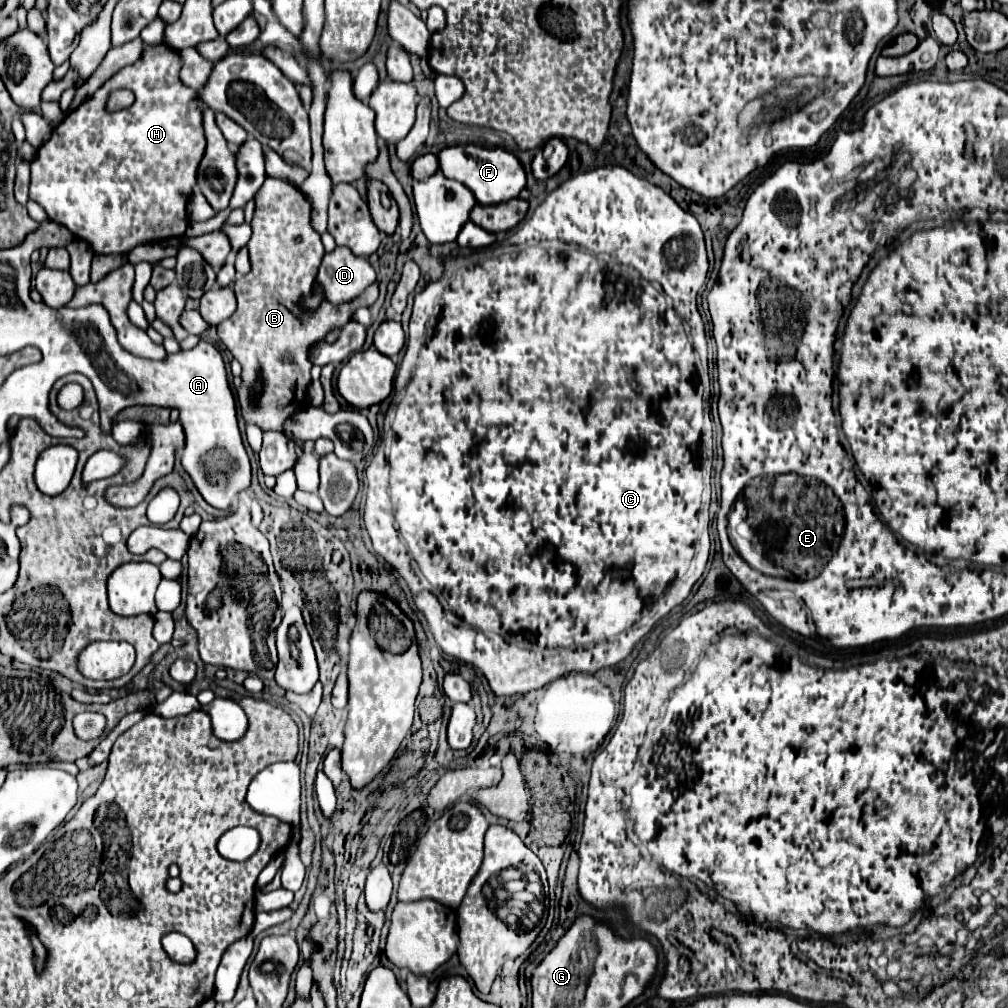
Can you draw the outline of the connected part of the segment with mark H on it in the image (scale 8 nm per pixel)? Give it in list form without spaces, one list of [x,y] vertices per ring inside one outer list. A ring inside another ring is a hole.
[[[162,39],[162,45],[146,45],[142,49],[142,57],[134,63],[134,65],[126,65],[124,69],[120,69],[114,77],[110,77],[86,103],[82,103],[76,111],[72,111],[70,115],[66,115],[66,119],[52,131],[52,137],[40,145],[38,153],[36,153],[36,163],[32,161],[30,169],[32,169],[32,183],[30,183],[30,199],[34,199],[36,203],[40,203],[44,207],[44,211],[48,213],[50,221],[56,221],[58,225],[64,225],[74,239],[82,239],[86,241],[94,253],[98,255],[112,255],[112,253],[120,253],[126,255],[130,253],[134,247],[144,245],[144,243],[152,243],[152,241],[164,241],[164,239],[174,239],[186,233],[188,229],[188,199],[192,195],[192,189],[196,187],[196,175],[198,175],[198,165],[202,161],[202,153],[206,151],[206,135],[202,131],[202,107],[200,107],[200,97],[196,89],[190,89],[188,85],[182,85],[182,79],[178,77],[178,69],[182,67],[182,57],[176,49],[170,49],[170,45],[166,45],[166,39]],[[126,87],[130,91],[134,91],[136,101],[134,105],[130,105],[128,109],[116,111],[116,113],[106,113],[104,111],[104,103],[110,91]]]

